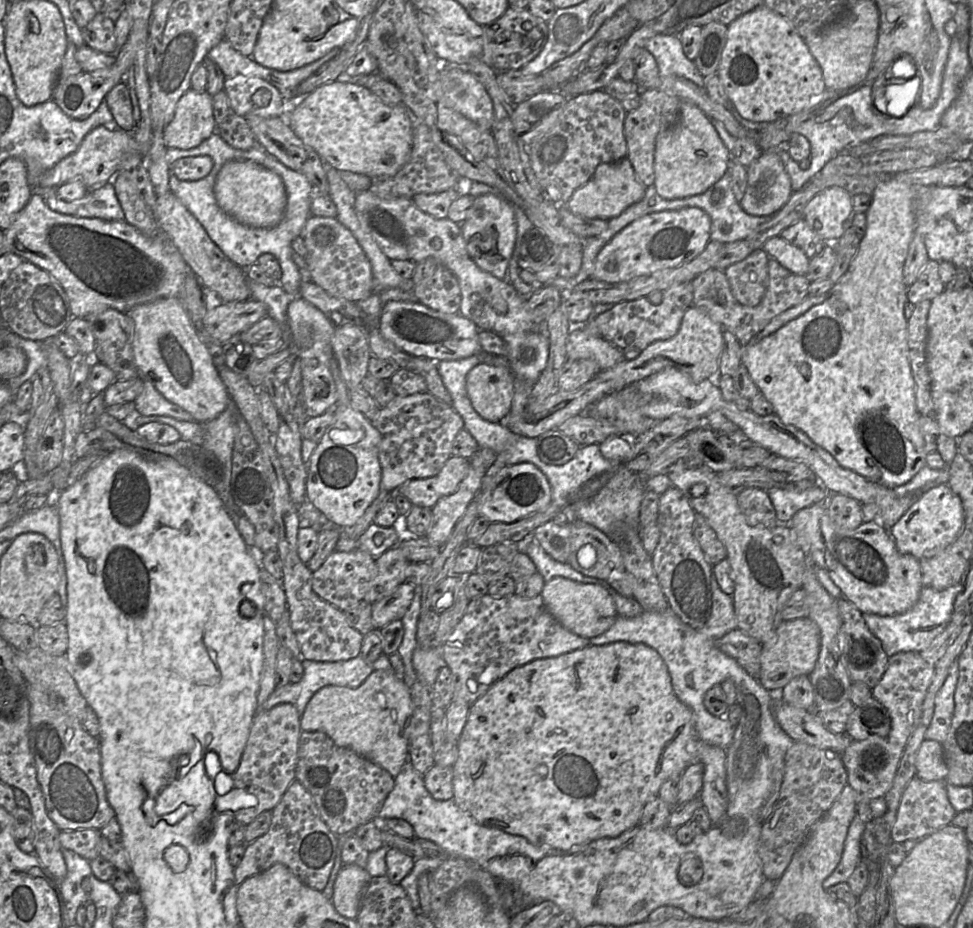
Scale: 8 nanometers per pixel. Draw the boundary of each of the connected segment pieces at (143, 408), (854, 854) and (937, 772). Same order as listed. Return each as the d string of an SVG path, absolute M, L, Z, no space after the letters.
M144 380L143 389L133 403L136 415L169 416L181 421L193 421L190 413L167 400L149 380Z
M857 815L852 819L845 837L843 852L834 871L824 880L823 888L847 882L858 863L863 858L860 854L860 840L868 824L864 823Z
M924 740L916 755L916 778L924 781L945 782L948 769L943 746L933 740Z

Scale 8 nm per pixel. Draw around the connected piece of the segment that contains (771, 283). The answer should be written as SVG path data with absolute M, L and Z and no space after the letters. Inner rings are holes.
M772 257L768 262L767 289L761 302L755 307L744 306L735 299L724 270L711 268L697 275L691 282L692 305L704 310L724 329L733 333L742 346L751 343L774 317L801 303L808 296L810 285L806 275L798 275L789 271Z

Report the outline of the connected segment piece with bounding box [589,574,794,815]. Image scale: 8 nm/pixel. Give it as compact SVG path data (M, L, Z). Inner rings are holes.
M713 574L711 590L711 613L705 625L700 629L694 629L683 623L669 609L662 612L643 610L641 614L631 618L618 615L613 625L603 634L589 639L589 644L602 646L615 642L626 642L644 644L654 649L667 667L675 695L693 714L695 735L699 740L724 750L732 741L734 726L726 719L710 714L704 705L704 696L710 688L720 685L724 680L733 681L737 693L737 704L741 708L748 707L753 719L759 719L760 715L761 725L765 731L769 733L769 730L774 730L774 732L780 733L776 734L776 737L780 738L782 742L779 741L777 743L780 745L776 745L778 751L775 752L776 757L773 761L775 764L768 765L768 774L773 774L772 782L770 785L766 785L764 797L766 815L768 815L779 796L784 775L785 755L794 741L780 727L774 717L773 706L775 699L777 699L775 693L765 689L758 679L752 677L736 660L724 654L716 646L718 639L738 628L732 596L721 590Z

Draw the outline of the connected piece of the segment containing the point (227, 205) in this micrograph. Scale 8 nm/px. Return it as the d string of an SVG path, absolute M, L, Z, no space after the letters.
M229 161L218 172L214 194L219 207L238 222L255 228L277 225L283 218L287 197L282 179L252 161Z

